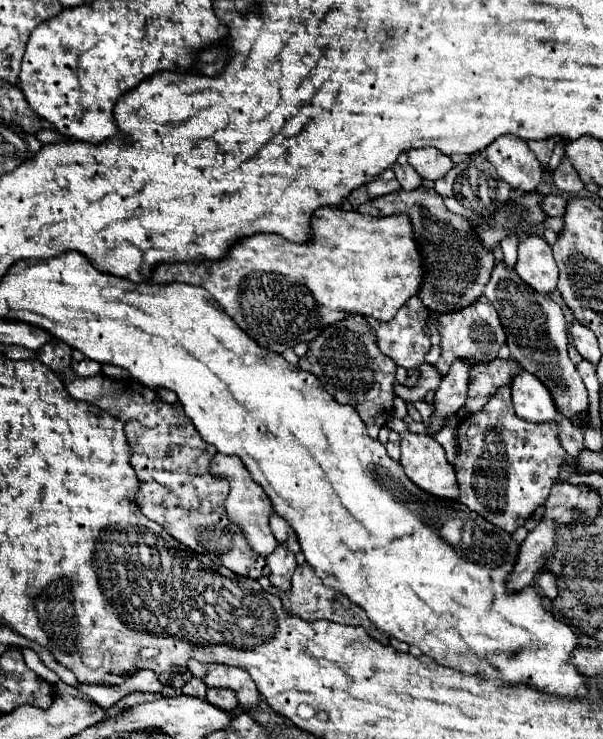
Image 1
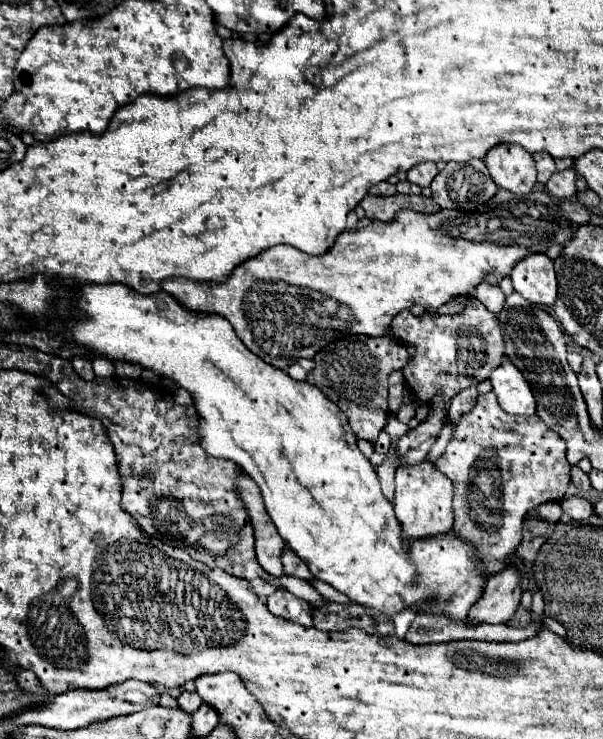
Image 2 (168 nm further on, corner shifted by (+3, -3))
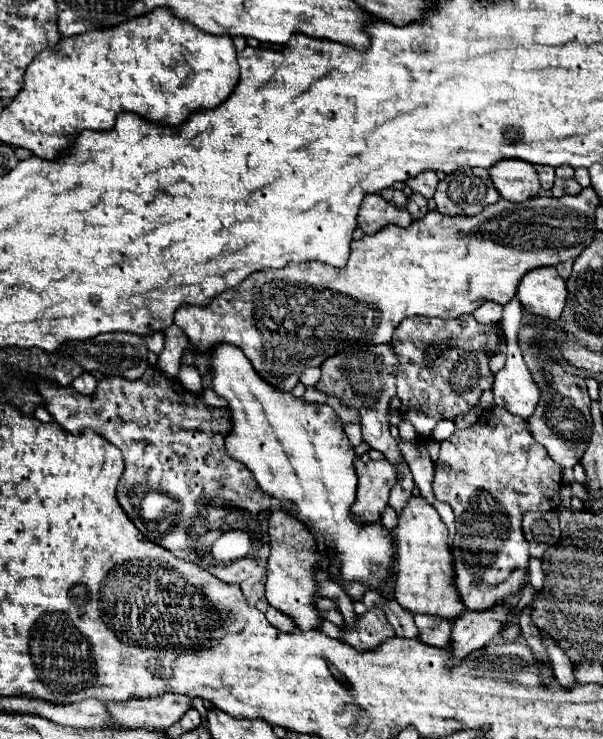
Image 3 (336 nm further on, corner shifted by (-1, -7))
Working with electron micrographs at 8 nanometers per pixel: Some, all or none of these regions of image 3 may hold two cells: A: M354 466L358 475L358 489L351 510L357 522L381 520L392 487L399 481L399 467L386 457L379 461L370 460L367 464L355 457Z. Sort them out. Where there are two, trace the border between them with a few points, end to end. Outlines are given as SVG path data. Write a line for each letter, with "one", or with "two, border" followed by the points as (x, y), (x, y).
A: one

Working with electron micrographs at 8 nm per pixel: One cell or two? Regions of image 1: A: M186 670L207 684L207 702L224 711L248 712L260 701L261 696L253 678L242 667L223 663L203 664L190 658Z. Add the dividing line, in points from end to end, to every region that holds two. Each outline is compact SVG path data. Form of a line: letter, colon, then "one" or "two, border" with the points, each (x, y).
A: two, border (208, 688), (215, 686), (231, 689), (238, 701), (237, 707), (239, 710)

